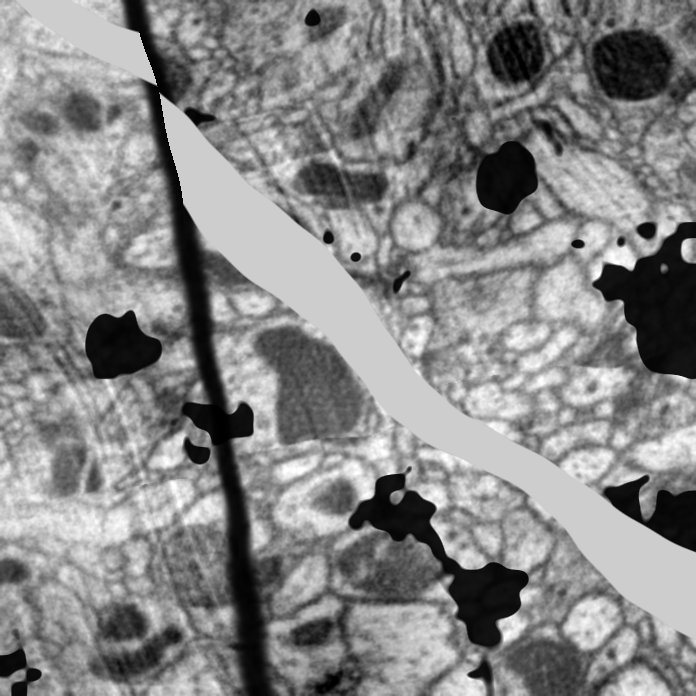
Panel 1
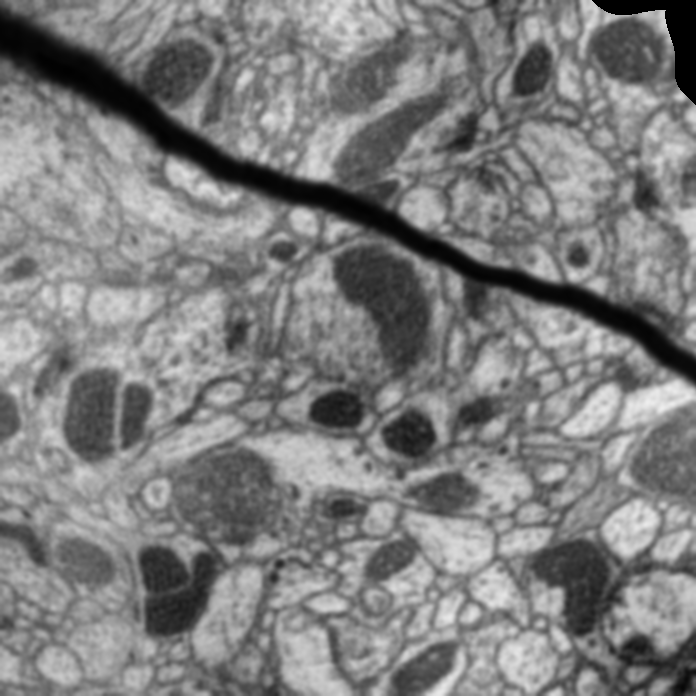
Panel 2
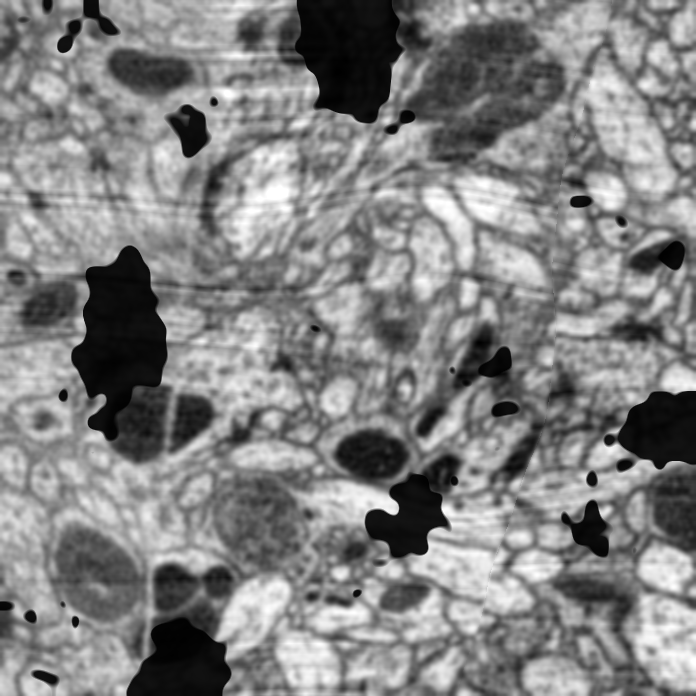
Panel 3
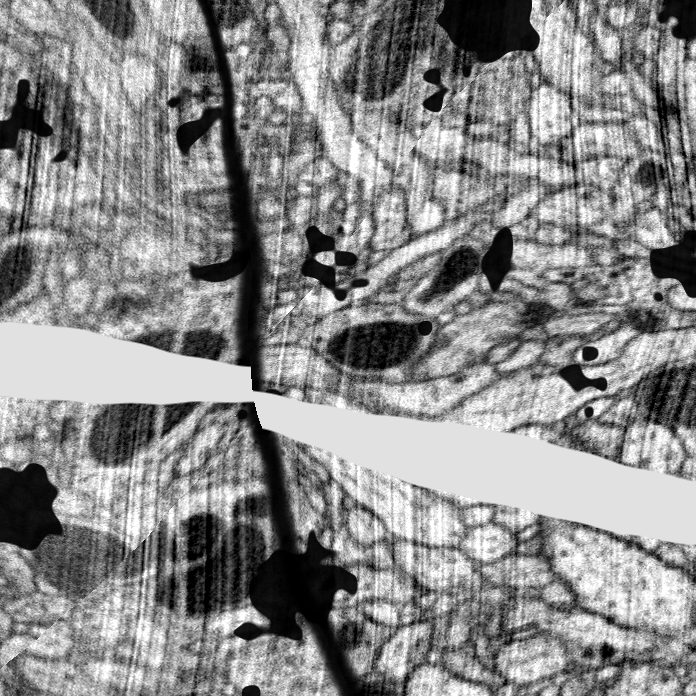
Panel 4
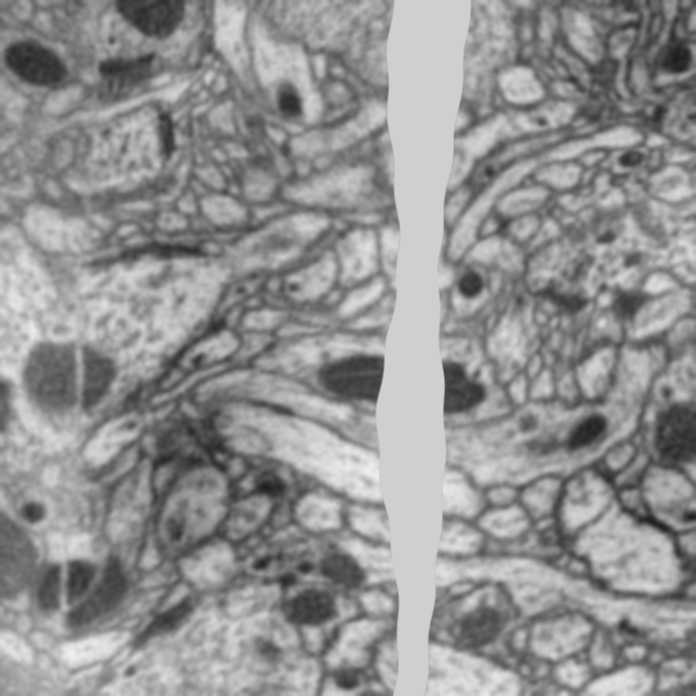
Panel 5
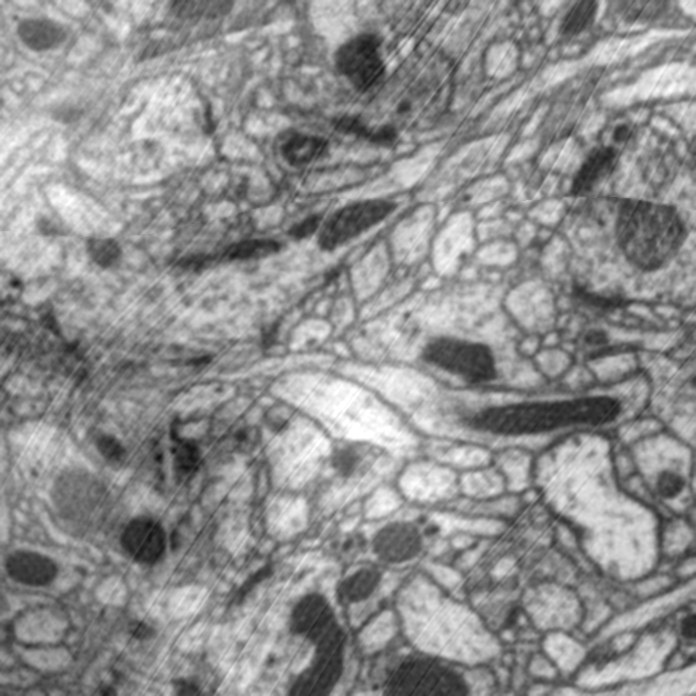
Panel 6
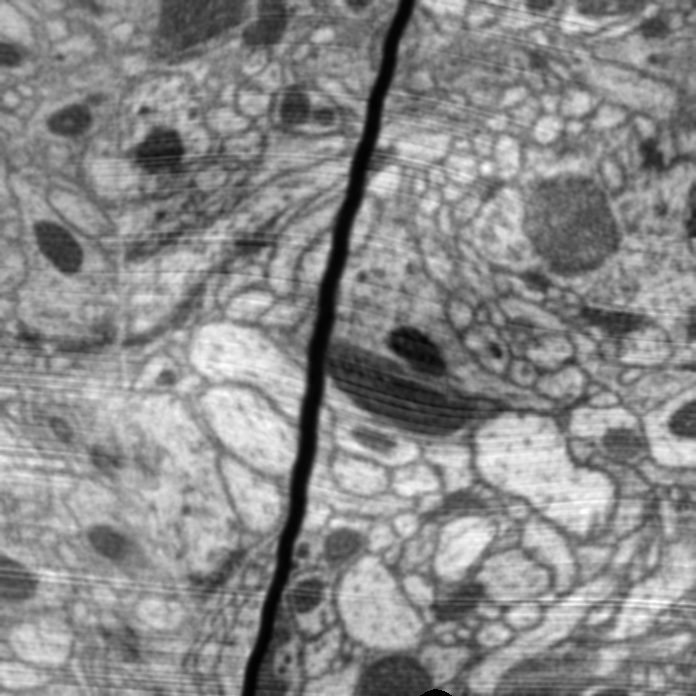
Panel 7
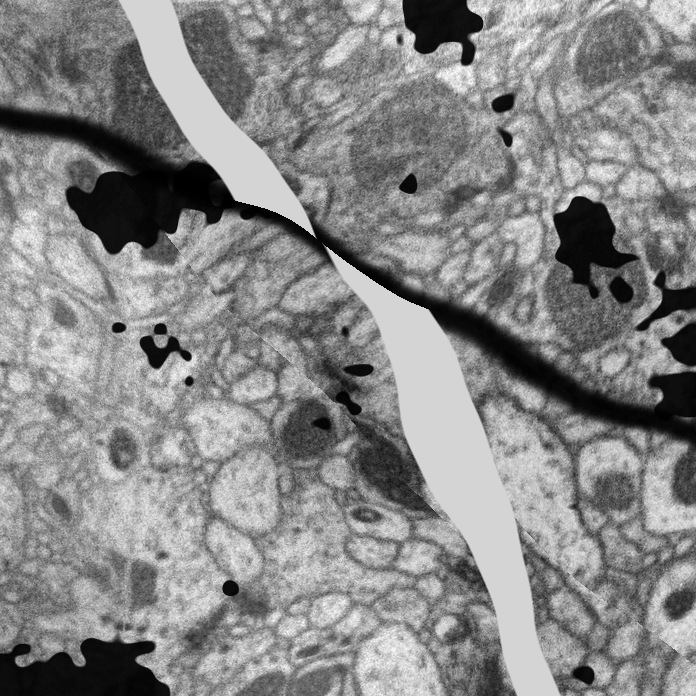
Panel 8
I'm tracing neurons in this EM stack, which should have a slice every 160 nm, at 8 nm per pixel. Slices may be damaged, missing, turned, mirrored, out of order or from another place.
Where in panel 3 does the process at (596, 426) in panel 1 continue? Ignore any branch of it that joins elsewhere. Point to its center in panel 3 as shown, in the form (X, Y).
(572, 451)

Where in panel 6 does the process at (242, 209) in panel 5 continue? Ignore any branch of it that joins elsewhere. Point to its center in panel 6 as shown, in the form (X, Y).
(256, 184)

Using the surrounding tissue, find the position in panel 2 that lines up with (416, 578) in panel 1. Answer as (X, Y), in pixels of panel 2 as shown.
(472, 504)

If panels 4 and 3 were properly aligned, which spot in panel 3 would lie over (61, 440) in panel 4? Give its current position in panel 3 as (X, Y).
(79, 406)

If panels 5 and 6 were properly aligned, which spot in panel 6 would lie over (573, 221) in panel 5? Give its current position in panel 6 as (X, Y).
(609, 221)

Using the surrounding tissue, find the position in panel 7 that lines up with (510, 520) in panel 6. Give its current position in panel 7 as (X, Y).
(464, 512)

